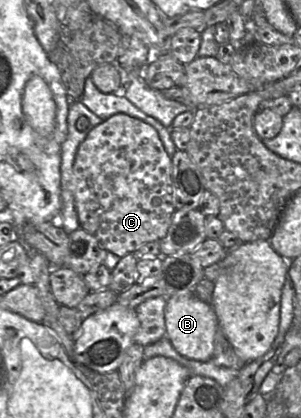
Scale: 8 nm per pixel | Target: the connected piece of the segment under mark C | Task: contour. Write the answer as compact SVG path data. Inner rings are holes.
M115 114L93 127L79 145L72 168L72 194L79 225L107 251L118 257L132 254L140 245L160 241L171 224L173 181L171 158L156 130L126 114Z

